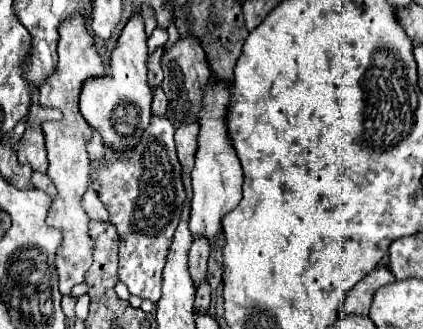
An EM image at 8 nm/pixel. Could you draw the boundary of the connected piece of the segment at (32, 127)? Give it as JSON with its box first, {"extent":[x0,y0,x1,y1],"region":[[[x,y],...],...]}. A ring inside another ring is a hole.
{"extent":[16,102,62,172],"region":[[[38,102],[32,104],[30,114],[26,118],[26,130],[24,136],[16,148],[20,162],[30,164],[32,170],[46,172],[48,168],[48,158],[46,158],[46,146],[44,146],[44,136],[40,124],[46,120],[60,120],[62,114],[58,108],[42,108]]]}

